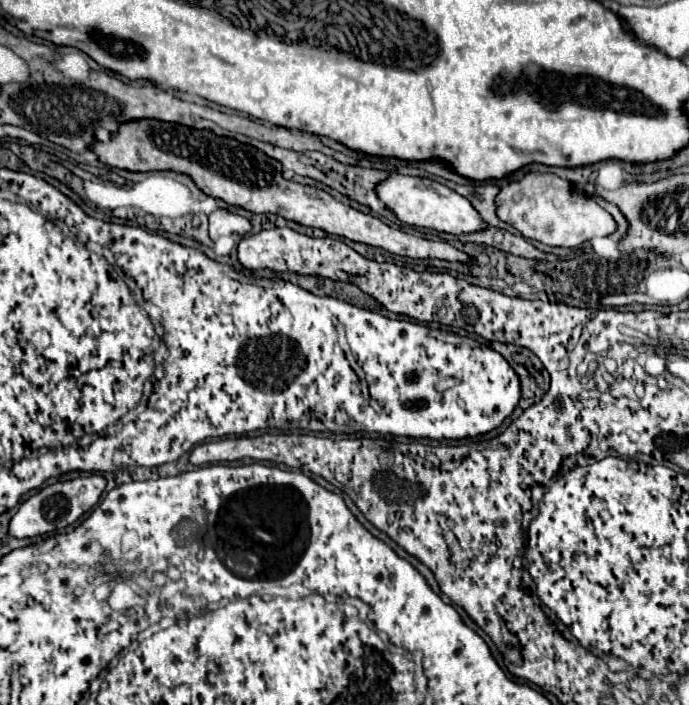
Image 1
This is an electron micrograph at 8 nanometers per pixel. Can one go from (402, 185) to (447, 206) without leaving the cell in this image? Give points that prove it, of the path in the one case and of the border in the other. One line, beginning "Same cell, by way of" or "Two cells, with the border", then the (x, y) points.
Same cell, by way of (421, 195)

